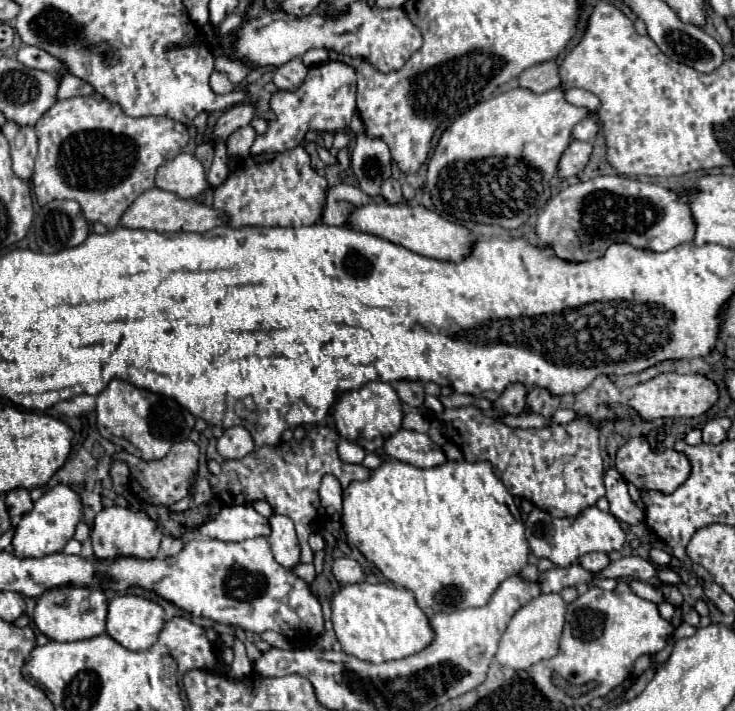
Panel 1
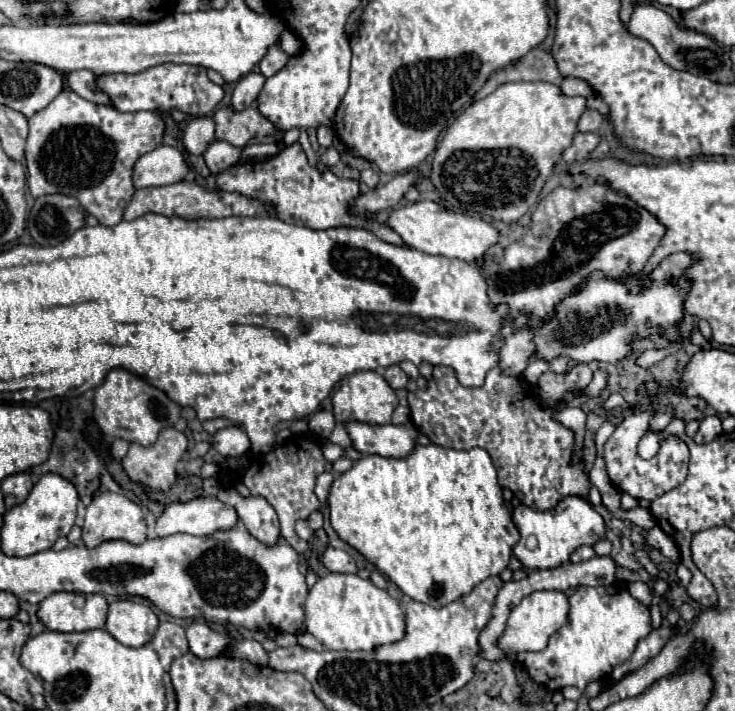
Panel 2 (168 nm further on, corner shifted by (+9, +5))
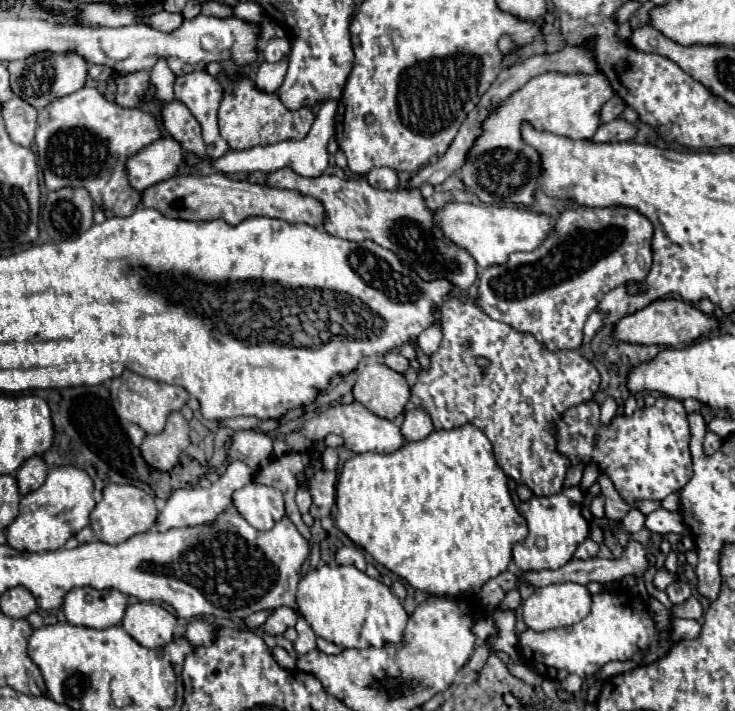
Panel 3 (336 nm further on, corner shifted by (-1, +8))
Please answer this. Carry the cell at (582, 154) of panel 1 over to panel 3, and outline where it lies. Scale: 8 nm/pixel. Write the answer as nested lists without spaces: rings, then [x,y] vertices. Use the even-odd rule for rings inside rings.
[[[616,118],[614,122],[602,124],[598,132],[594,134],[592,142],[622,142],[622,140],[632,140],[636,136],[638,128],[624,118]]]

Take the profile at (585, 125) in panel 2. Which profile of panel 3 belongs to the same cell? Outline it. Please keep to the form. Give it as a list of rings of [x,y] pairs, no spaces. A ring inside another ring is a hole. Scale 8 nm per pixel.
[[[612,96],[602,108],[602,114],[600,114],[602,122],[612,122],[614,118],[618,118],[622,114],[624,108],[626,108],[626,102],[620,96]]]

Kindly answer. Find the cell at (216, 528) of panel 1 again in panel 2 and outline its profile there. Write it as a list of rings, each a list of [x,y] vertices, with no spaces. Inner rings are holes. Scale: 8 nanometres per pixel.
[[[200,497],[188,503],[172,503],[156,521],[158,537],[174,533],[188,533],[208,537],[216,531],[230,531],[238,523],[234,507],[218,501],[216,497]]]

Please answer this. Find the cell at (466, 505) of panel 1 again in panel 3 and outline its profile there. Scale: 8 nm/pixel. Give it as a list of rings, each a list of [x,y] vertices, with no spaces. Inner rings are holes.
[[[464,424],[460,428],[452,428],[452,430],[434,430],[430,432],[424,440],[418,442],[406,442],[400,450],[392,452],[392,454],[354,454],[350,460],[344,462],[338,484],[336,484],[336,526],[338,530],[342,530],[354,544],[358,544],[360,548],[364,548],[378,564],[382,564],[384,568],[388,568],[390,572],[398,574],[400,578],[404,578],[412,588],[418,588],[422,592],[434,594],[434,596],[458,596],[462,592],[468,594],[476,594],[484,582],[488,582],[490,578],[498,576],[500,572],[504,572],[512,560],[512,546],[520,540],[526,538],[528,534],[528,526],[526,520],[522,518],[518,512],[512,496],[508,488],[508,478],[506,474],[502,474],[502,468],[496,464],[494,454],[492,454],[492,444],[490,440],[484,436],[484,432],[480,428],[476,428],[474,424]]]

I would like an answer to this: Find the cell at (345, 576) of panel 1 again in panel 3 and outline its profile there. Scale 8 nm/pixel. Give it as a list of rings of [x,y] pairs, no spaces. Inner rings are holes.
[[[342,546],[338,552],[336,552],[336,562],[338,564],[352,564],[356,566],[358,570],[366,570],[366,560],[364,560],[364,554],[360,548],[348,548],[348,546]]]

